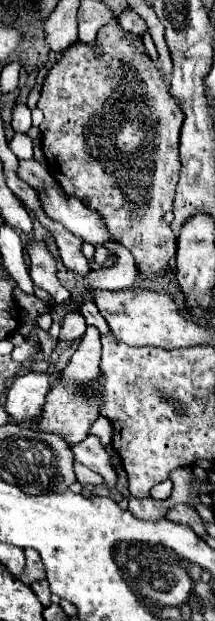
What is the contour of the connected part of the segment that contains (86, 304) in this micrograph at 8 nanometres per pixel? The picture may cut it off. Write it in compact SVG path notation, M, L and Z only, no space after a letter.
M82 301L80 304L80 312L84 316L87 325L93 325L96 329L100 329L102 335L106 335L110 331L106 319L102 317L96 304L92 301Z

